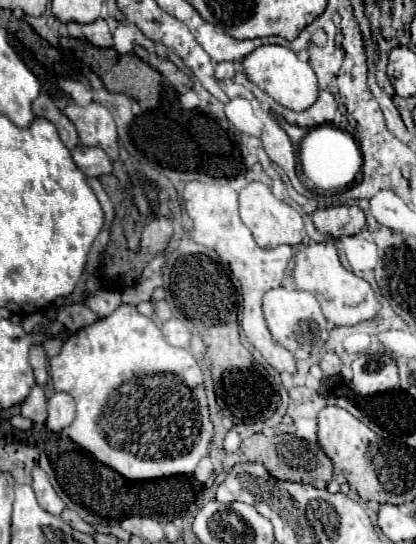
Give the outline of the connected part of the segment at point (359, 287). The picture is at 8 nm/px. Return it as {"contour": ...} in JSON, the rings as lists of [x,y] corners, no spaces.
{"contour":[[[310,242],[308,246],[304,246],[296,254],[294,282],[298,290],[312,292],[318,298],[326,320],[330,320],[334,326],[352,326],[362,320],[370,320],[380,310],[370,284],[340,264],[334,242]]]}

